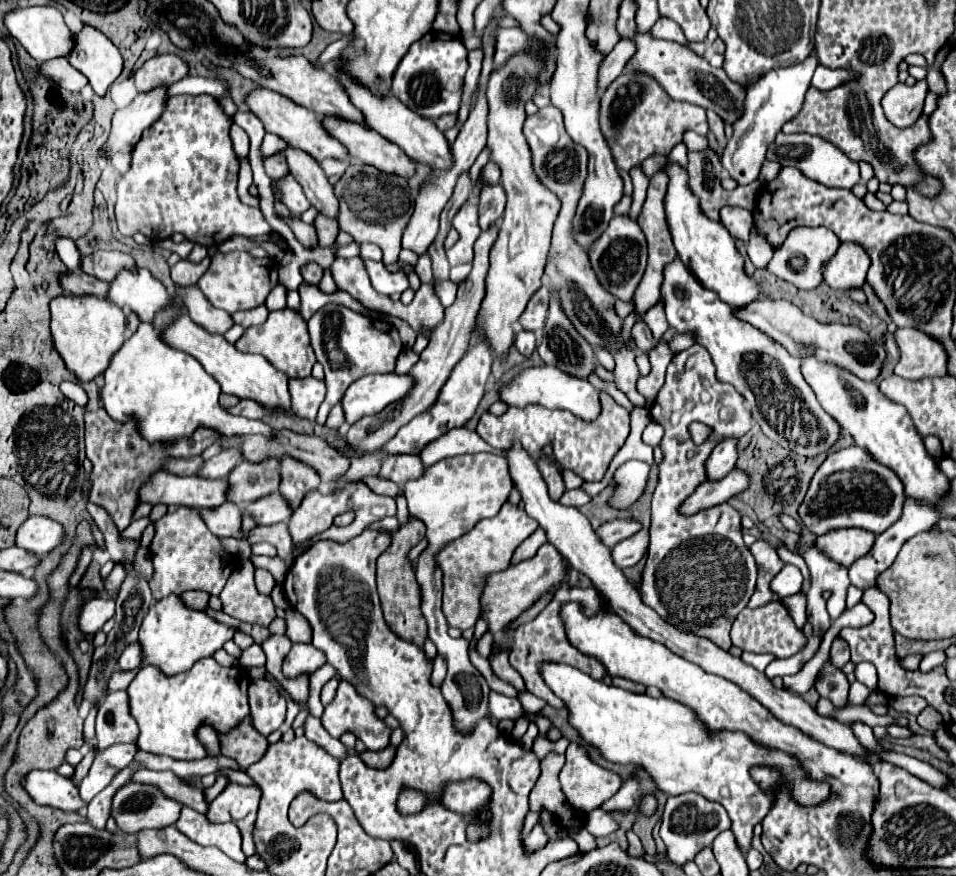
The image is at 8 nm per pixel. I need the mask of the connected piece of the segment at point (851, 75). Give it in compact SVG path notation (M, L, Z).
M817 66L811 86L819 88L819 90L831 90L837 84L845 84L845 82L851 82L855 78L857 78L857 74L853 70L847 70L847 68L845 70L829 70L825 66Z

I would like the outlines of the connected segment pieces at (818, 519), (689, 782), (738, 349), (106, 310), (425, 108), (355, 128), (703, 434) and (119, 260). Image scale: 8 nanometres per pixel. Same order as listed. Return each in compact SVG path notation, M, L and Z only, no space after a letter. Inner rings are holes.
M849 446L831 452L815 472L809 492L799 506L799 516L801 522L817 536L837 528L863 528L873 534L881 534L901 518L903 502L903 484L895 472L873 460L869 452Z
M543 664L541 672L547 686L567 702L569 722L579 730L585 742L599 748L611 762L643 766L669 796L697 792L707 796L707 800L719 802L733 822L731 830L743 852L749 850L753 826L761 822L775 804L775 792L759 788L749 774L751 768L765 766L779 770L783 782L777 790L785 790L799 806L817 806L831 796L831 786L811 780L795 756L761 746L743 732L711 732L693 708L671 698L651 698L647 694L607 686L567 664Z
M681 260L665 268L661 298L669 326L681 334L693 334L695 342L711 354L717 366L717 378L733 384L745 400L753 400L753 420L761 426L765 436L785 450L809 458L829 452L835 446L841 436L841 426L821 408L815 392L805 384L799 372L799 358L791 356L781 344L773 342L749 322L739 320L715 292L703 288L703 284L687 272Z
M57 296L51 302L51 334L55 340L55 348L63 356L67 368L73 368L73 372L81 382L91 382L95 376L105 372L111 356L125 342L123 336L125 330L127 330L127 316L117 304L111 304L109 300L99 300L97 296Z
M429 32L427 36L423 36L423 40L411 44L409 52L401 60L393 76L391 94L399 98L405 106L409 106L413 112L429 120L437 120L443 114L457 112L461 104L463 78L469 66L467 54L469 50L463 46L461 38L441 32Z
M323 118L327 130L333 136L339 136L353 158L375 166L381 172L391 172L401 178L415 176L415 160L411 160L397 144L385 140L379 132L367 130L361 124L347 124L347 120Z
M693 422L693 424L689 426L689 432L691 432L691 436L693 436L693 442L695 442L695 444L701 444L701 442L705 442L707 436L711 434L711 428L707 428L705 424Z
M99 250L99 252L83 258L83 272L91 274L99 280L105 280L105 282L115 280L115 276L121 270L135 272L137 264L135 264L133 256L119 252L119 250Z

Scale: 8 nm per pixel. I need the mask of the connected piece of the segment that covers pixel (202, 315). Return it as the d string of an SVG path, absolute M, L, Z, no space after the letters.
M189 286L189 288L177 288L177 292L183 296L189 316L195 324L199 324L201 328L205 328L211 334L225 334L235 322L231 318L231 314L213 308L207 298L203 296L203 292L199 292L197 286Z

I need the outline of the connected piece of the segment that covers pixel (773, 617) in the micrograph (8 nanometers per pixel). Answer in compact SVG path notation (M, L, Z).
M767 604L763 608L745 608L733 622L731 628L731 640L735 646L739 646L743 652L759 652L759 654L775 654L777 658L787 658L801 650L803 646L803 630L797 630L791 616L787 616L787 610L777 604Z

